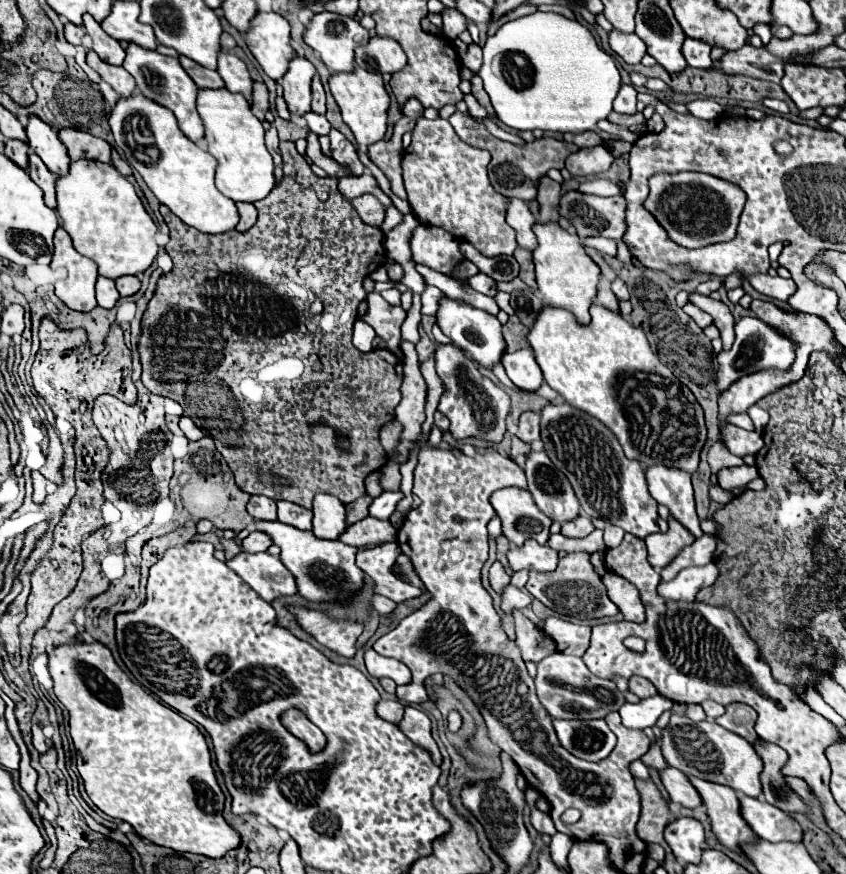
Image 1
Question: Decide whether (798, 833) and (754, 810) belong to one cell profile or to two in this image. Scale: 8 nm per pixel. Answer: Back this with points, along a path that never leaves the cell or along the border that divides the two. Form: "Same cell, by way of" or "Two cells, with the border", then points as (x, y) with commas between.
Same cell, by way of (773, 829)

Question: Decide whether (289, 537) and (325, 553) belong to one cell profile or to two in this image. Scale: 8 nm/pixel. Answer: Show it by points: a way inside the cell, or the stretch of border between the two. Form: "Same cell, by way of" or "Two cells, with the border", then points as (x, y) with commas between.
Same cell, by way of (305, 555)

